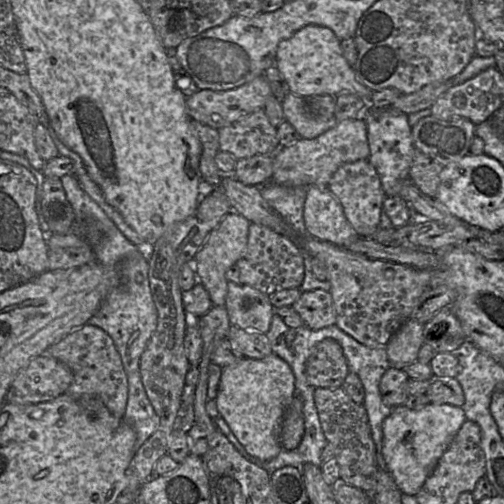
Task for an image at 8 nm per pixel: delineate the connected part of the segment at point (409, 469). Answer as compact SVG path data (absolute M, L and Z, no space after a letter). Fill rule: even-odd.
M429 403L419 409L400 405L392 409L383 422L382 453L402 493L416 496L466 419L463 408L451 404Z

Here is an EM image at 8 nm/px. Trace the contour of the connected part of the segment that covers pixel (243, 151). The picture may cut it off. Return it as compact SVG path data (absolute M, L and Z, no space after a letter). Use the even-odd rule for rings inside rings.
M264 108L219 129L218 133L219 150L239 160L274 154L280 147L277 128L269 122Z

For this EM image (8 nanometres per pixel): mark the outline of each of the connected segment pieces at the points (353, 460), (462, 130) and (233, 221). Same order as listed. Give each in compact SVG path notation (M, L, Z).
M342 387L315 388L314 401L326 439L334 446L341 482L373 493L377 486L379 468L365 406L354 402Z
M429 115L412 127L414 146L444 167L470 154L475 126L462 116L440 119Z
M232 211L227 214L220 224L211 232L196 256L198 283L208 291L214 306L226 305L228 293L227 270L236 264L245 251L248 243L250 221L243 215Z

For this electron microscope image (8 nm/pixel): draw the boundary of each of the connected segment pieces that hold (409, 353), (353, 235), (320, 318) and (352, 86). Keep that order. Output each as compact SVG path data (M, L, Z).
M409 318L393 334L386 344L386 352L391 366L403 369L418 359L418 353L424 343L424 324Z
M310 185L303 210L307 234L347 248L359 236L345 217L340 202L328 186Z
M322 289L304 291L292 308L300 315L307 326L314 330L336 323L336 310L332 294Z
M314 24L304 26L291 38L281 41L277 47L275 65L284 77L288 90L302 98L353 94L369 103L374 91L357 80L354 68L343 55L340 42L330 28Z

